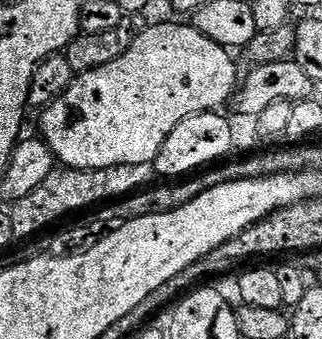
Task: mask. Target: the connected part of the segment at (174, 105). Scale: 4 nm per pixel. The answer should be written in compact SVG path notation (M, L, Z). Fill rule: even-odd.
M189 23L186 24L154 24L151 28L144 29L143 32L139 31L135 35L132 46L128 46L128 50L124 50L124 54L120 54L120 58L116 58L116 62L108 62L108 66L100 66L96 70L81 73L71 82L68 90L64 90L64 94L60 94L60 98L56 98L48 107L41 109L42 132L40 132L40 136L54 151L54 159L59 165L67 168L96 168L99 170L115 170L114 168L122 168L125 164L153 165L154 159L160 154L160 146L164 146L164 138L168 138L168 134L172 134L172 130L176 130L176 126L180 126L180 122L184 122L184 118L192 118L192 114L201 112L213 112L221 109L223 107L221 104L229 105L231 103L240 84L238 68L234 65L233 58L230 57L233 55L216 42L212 42L212 38L200 34L198 28Z

